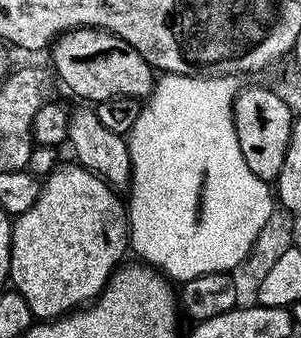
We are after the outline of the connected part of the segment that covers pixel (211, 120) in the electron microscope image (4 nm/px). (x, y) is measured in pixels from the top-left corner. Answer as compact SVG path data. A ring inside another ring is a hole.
M163 74L156 81L145 105L137 116L137 124L133 124L131 133L126 135L127 147L131 153L131 202L127 206L129 219L129 246L135 250L136 259L150 264L154 269L162 272L168 279L182 284L193 280L197 276L206 274L226 274L234 271L234 266L239 266L247 258L247 253L255 246L259 233L267 226L271 218L271 202L273 206L273 190L268 183L261 181L253 172L247 170L245 156L241 156L241 144L237 144L237 128L233 124L233 104L235 95L239 93L241 86L234 77L220 76L209 78L193 74Z

